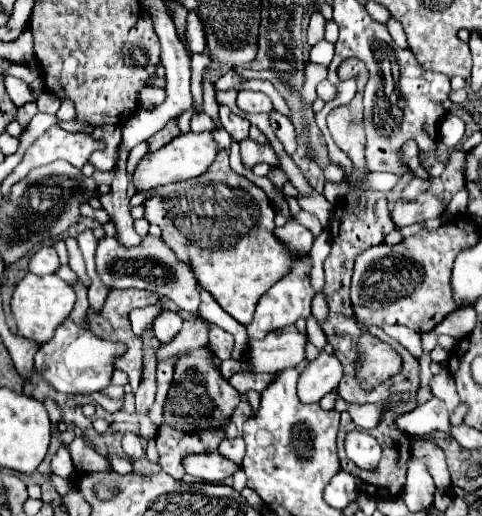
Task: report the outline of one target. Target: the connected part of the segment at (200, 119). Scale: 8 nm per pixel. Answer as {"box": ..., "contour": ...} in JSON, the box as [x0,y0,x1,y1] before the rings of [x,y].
{"box":[190,112,214,132],"contour":[[[196,112],[194,116],[192,116],[192,120],[190,120],[190,128],[194,130],[194,132],[202,132],[202,130],[214,130],[214,122],[212,122],[212,118],[208,116],[208,114],[204,114],[204,112]]]}

